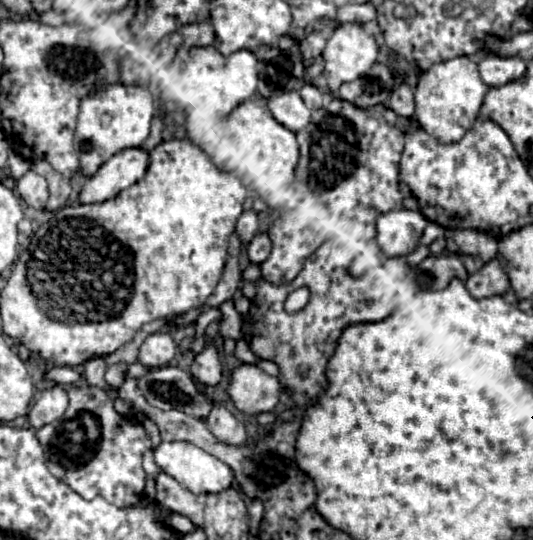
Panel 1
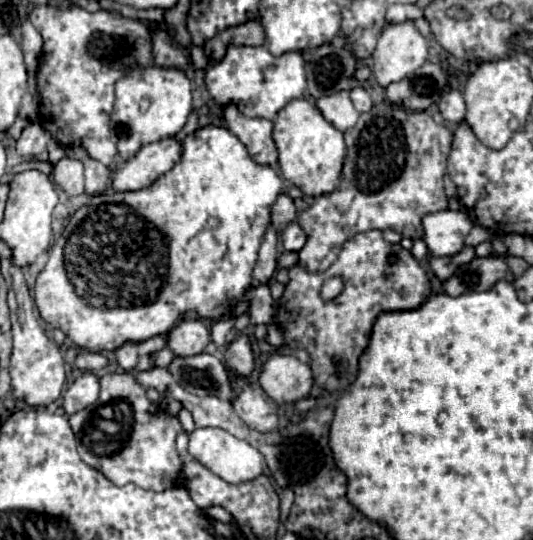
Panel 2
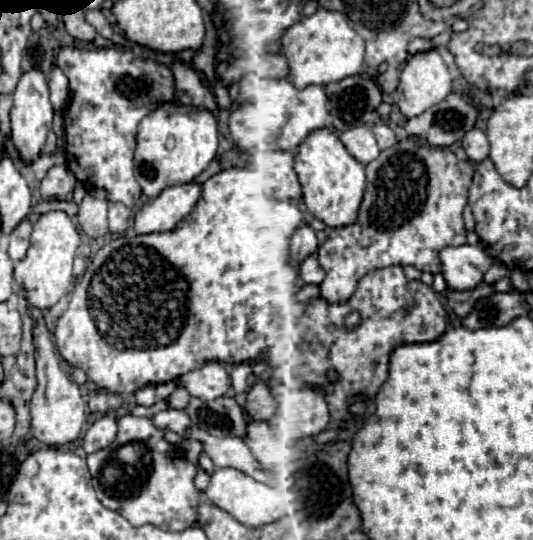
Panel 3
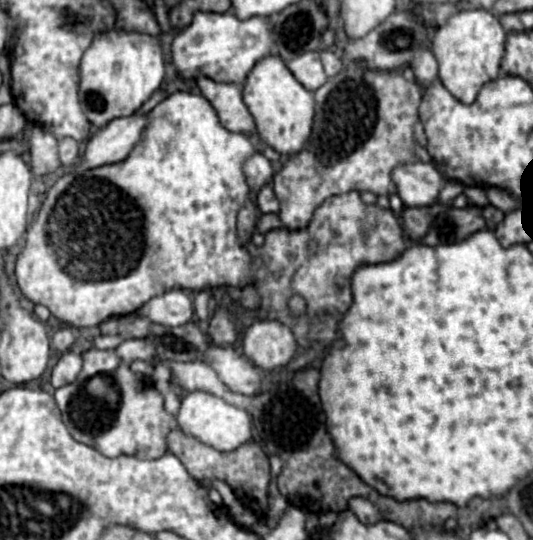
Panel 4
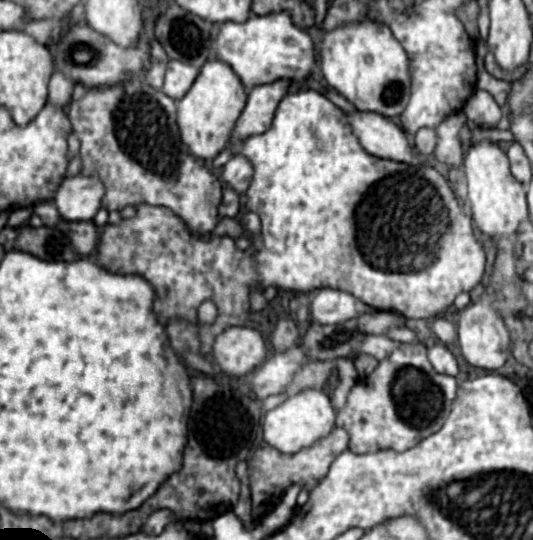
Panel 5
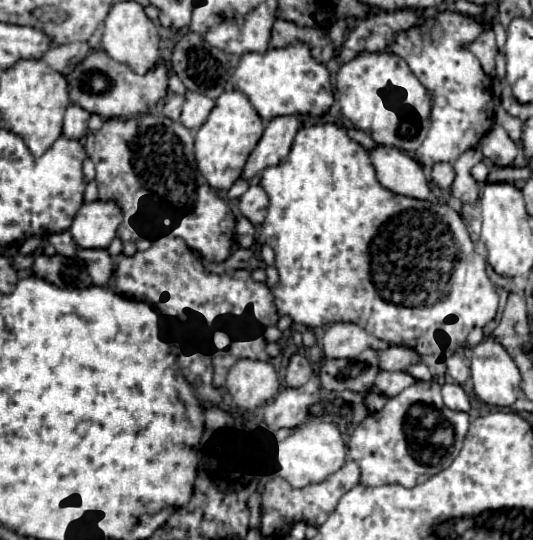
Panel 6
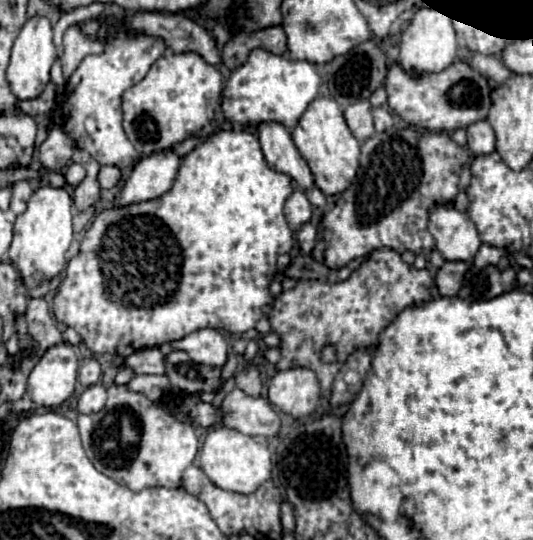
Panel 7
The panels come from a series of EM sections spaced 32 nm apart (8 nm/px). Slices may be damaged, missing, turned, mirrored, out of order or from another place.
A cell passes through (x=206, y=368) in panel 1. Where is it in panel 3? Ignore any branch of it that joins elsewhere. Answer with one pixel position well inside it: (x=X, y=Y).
(x=260, y=403)

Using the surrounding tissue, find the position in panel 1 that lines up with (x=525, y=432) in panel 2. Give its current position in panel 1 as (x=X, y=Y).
(x=492, y=441)

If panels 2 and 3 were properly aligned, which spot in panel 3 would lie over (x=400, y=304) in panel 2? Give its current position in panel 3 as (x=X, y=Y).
(x=420, y=339)

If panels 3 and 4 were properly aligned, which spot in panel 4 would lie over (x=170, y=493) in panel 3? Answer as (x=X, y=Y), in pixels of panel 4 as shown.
(x=141, y=423)

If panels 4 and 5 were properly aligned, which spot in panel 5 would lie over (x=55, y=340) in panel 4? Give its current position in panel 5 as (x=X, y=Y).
(x=450, y=329)

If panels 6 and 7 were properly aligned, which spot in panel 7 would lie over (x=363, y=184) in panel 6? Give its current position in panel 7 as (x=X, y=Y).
(x=190, y=188)

